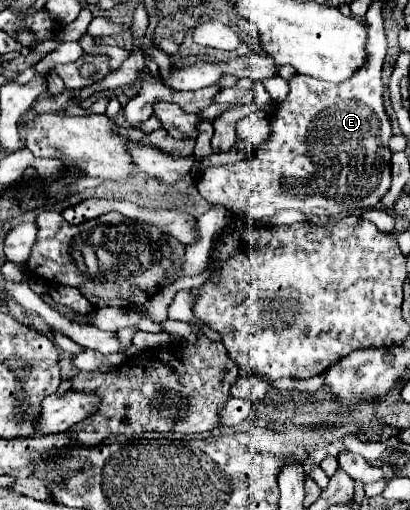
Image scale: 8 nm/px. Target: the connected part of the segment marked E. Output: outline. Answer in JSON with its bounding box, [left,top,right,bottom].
[199,19,391,221]

